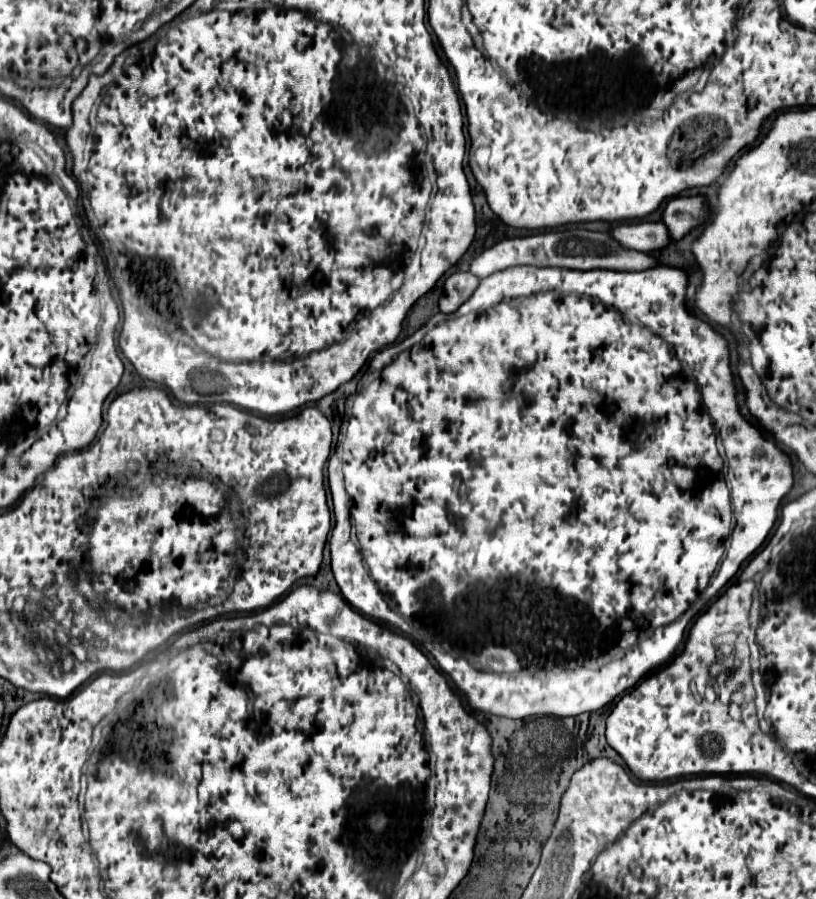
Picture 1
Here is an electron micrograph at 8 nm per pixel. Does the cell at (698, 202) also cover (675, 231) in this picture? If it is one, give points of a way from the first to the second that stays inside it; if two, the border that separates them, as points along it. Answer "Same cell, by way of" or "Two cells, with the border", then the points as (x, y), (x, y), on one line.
Same cell, by way of (693, 221)

